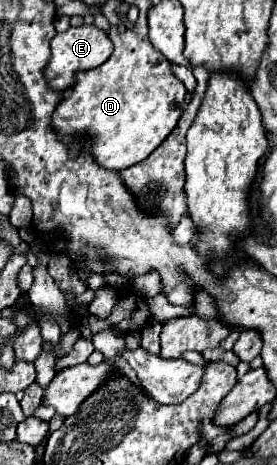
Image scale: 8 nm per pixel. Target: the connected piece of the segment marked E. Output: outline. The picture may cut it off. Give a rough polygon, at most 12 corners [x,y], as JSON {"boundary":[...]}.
{"boundary":[[95,25],[69,27],[51,39],[45,79],[67,91],[77,71],[103,65],[113,53]]}

